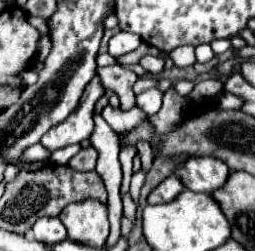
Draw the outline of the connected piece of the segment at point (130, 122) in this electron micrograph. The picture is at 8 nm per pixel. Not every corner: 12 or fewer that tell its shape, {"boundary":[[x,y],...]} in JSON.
{"boundary":[[135,106],[129,112],[113,108],[101,110],[101,116],[115,132],[135,128],[145,114]]}

